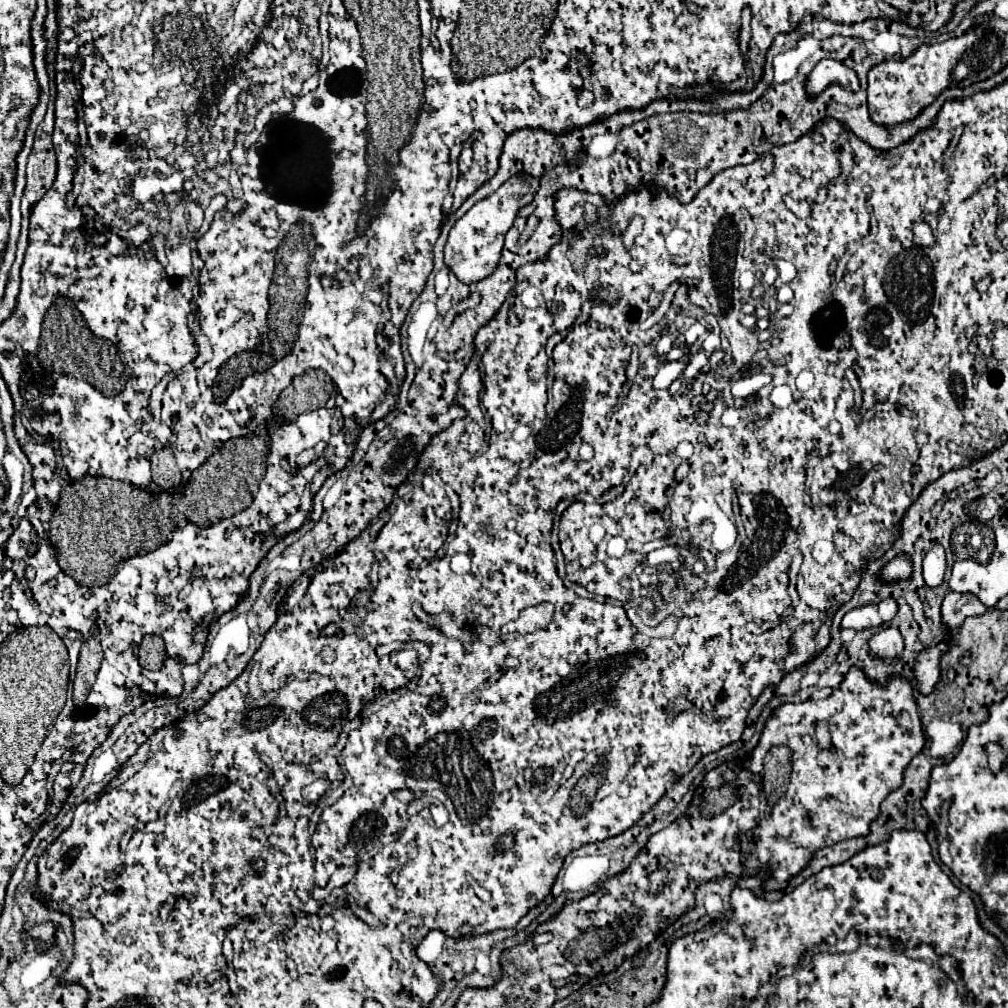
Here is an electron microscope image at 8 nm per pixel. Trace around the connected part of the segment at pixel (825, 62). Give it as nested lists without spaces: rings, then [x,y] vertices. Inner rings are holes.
[[[825,58],[813,68],[807,78],[807,94],[813,98],[819,94],[819,88],[827,88],[831,84],[839,84],[841,88],[847,86],[849,90],[859,90],[859,80],[857,74],[831,58]]]

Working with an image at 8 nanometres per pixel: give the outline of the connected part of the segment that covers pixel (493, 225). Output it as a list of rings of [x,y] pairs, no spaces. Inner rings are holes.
[[[515,176],[509,178],[491,196],[487,196],[485,200],[479,200],[449,232],[449,240],[445,246],[445,264],[463,284],[481,282],[495,272],[495,268],[501,260],[501,250],[503,250],[503,240],[505,240],[507,230],[513,226],[519,210],[533,200],[533,190],[529,194],[523,192],[521,200],[513,198],[513,194],[511,194],[513,182],[515,182]]]

